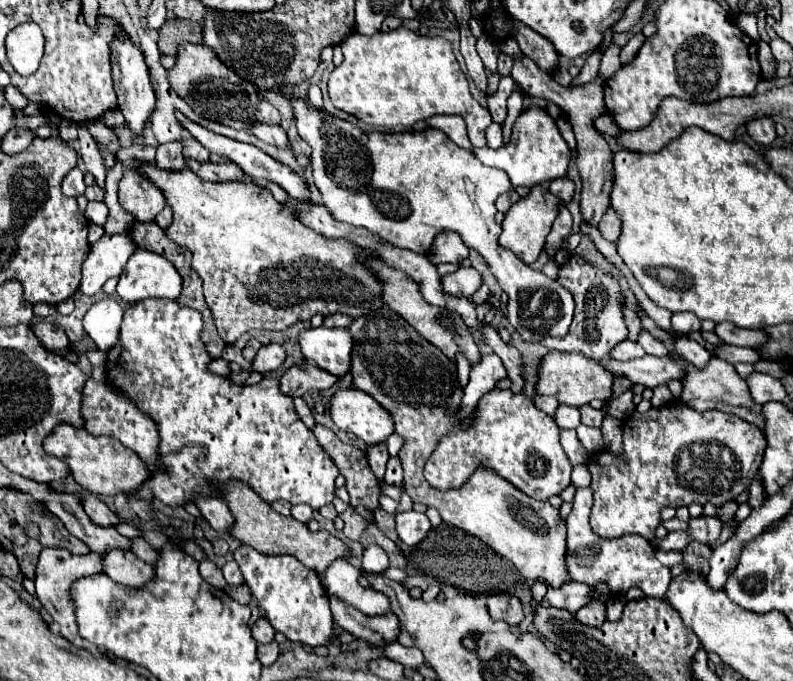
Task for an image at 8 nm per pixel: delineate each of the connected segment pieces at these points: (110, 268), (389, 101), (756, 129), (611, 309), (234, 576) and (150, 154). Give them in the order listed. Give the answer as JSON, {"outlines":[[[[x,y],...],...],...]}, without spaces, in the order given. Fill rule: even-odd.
{"outlines":[[[[128,232],[104,234],[98,242],[92,244],[90,254],[82,264],[80,292],[86,296],[94,296],[108,278],[120,274],[136,248],[138,246]]],[[[400,26],[392,32],[376,32],[372,36],[352,34],[340,48],[344,60],[328,80],[328,94],[338,110],[384,128],[398,124],[410,128],[414,122],[436,114],[458,114],[470,130],[472,146],[486,146],[484,130],[492,122],[490,112],[472,98],[468,80],[446,38],[420,36]]],[[[754,118],[752,122],[748,122],[746,130],[756,144],[770,146],[776,140],[776,130],[774,130],[772,118]]],[[[570,256],[558,270],[558,282],[574,296],[576,300],[576,310],[574,310],[574,320],[570,324],[570,330],[566,336],[560,338],[542,338],[542,344],[548,346],[550,350],[560,350],[560,352],[582,352],[584,356],[592,360],[606,360],[610,350],[626,340],[626,324],[624,324],[624,296],[620,292],[618,280],[612,276],[612,272],[604,272],[590,264],[588,260],[580,256]]],[[[234,560],[226,562],[224,568],[222,568],[222,572],[224,572],[224,578],[226,578],[228,584],[240,584],[240,582],[244,582],[242,572],[240,572],[240,568],[238,568],[238,564]]],[[[134,144],[127,148],[121,148],[117,158],[126,168],[137,168],[142,161],[152,162],[155,159],[157,147]]]]}

